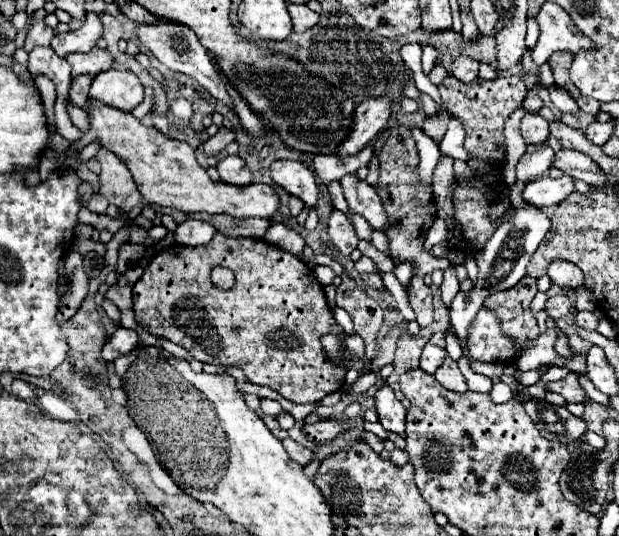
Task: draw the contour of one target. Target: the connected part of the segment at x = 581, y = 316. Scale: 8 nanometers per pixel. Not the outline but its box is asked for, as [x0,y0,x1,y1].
[574,311,600,331]

